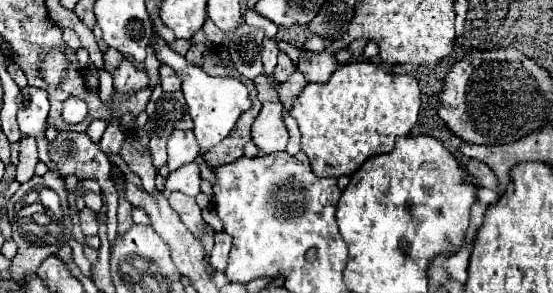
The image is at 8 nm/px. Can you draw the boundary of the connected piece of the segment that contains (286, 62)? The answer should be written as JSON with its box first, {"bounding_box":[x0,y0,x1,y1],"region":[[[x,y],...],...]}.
{"bounding_box":[274,52,296,82],"region":[[[280,52],[280,56],[278,56],[278,66],[276,66],[276,70],[274,70],[274,78],[276,78],[278,82],[286,82],[288,76],[290,76],[294,70],[296,70],[296,66],[294,66],[294,62],[288,58],[288,54]]]}

